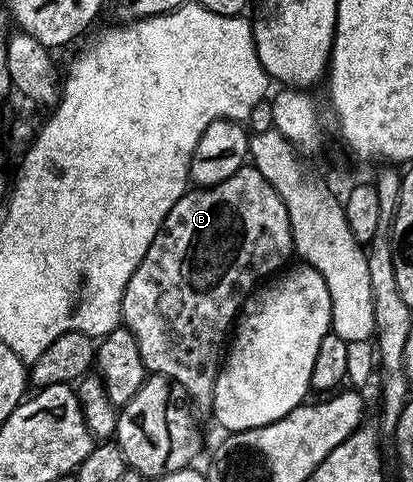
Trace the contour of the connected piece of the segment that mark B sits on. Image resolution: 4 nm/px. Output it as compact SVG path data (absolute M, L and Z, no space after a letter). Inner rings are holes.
M243 165L239 171L232 173L232 177L228 177L211 187L187 190L185 195L178 198L176 205L172 205L168 217L164 217L162 228L156 233L152 245L148 245L148 253L144 253L140 265L136 265L136 269L124 289L124 297L122 298L122 323L132 333L136 345L140 349L140 357L144 361L147 372L156 375L167 375L182 388L183 392L188 396L189 402L195 408L209 408L214 401L214 386L216 385L220 360L223 358L224 348L228 343L228 336L231 334L248 296L267 277L281 272L287 266L285 263L289 261L290 255L293 256L294 254L294 234L290 228L288 209L284 205L284 201L276 193L276 189L272 189L272 185L268 185L266 178L254 166Z

